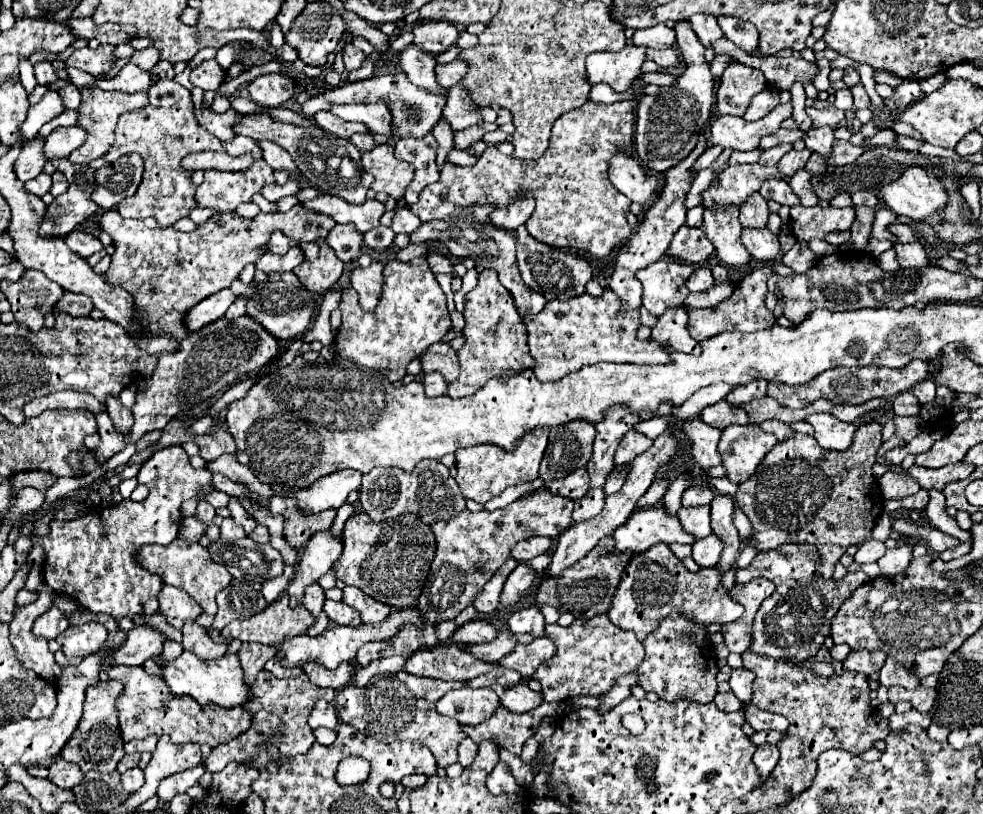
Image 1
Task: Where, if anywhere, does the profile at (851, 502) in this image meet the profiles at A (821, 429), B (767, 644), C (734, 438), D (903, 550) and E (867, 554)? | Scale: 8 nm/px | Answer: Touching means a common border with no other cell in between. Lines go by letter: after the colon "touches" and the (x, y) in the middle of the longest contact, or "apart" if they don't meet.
A: touches (834, 449)
B: touches (807, 543)
C: touches (759, 464)
D: apart
E: touches (863, 540)

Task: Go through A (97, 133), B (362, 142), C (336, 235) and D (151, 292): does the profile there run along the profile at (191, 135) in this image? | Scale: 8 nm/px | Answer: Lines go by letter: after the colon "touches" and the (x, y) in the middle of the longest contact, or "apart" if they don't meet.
A: touches (124, 113)
B: apart
C: apart
D: touches (143, 218)

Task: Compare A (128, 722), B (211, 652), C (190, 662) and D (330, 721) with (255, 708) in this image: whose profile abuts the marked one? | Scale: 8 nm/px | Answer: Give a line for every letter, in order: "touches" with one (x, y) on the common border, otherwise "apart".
A: touches (241, 732)
B: apart
C: touches (252, 697)
D: touches (312, 709)

